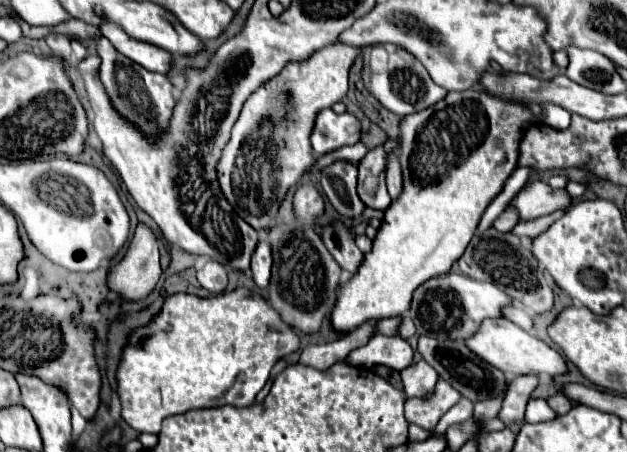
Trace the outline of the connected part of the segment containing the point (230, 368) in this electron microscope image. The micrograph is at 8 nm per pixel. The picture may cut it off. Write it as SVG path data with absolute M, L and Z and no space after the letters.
M236 288L228 294L198 298L192 294L168 296L162 314L150 326L136 330L124 350L118 368L118 394L122 402L122 418L138 432L158 434L162 420L184 414L194 408L218 406L250 406L256 394L264 388L272 366L300 348L298 334L282 322L282 316L268 304L264 296L248 288Z

